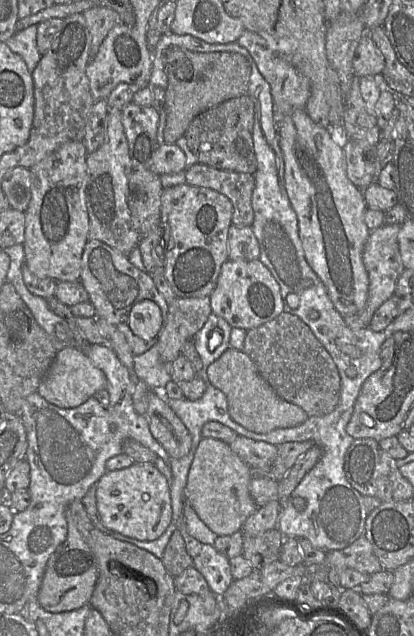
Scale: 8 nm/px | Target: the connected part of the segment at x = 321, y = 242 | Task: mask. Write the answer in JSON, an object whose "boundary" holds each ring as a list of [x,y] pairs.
{"boundary":[[[297,109],[288,116],[278,128],[278,143],[282,152],[284,161],[284,181],[286,192],[298,219],[298,233],[302,242],[305,259],[317,274],[326,287],[327,294],[332,301],[335,309],[345,318],[346,316],[359,313],[366,305],[368,298],[369,277],[368,272],[363,264],[362,253],[365,243],[371,233],[371,230],[365,224],[364,214],[368,208],[363,196],[363,189],[355,186],[347,177],[347,164],[342,147],[333,141],[329,130],[323,126],[314,123],[308,116],[305,109]]]}

